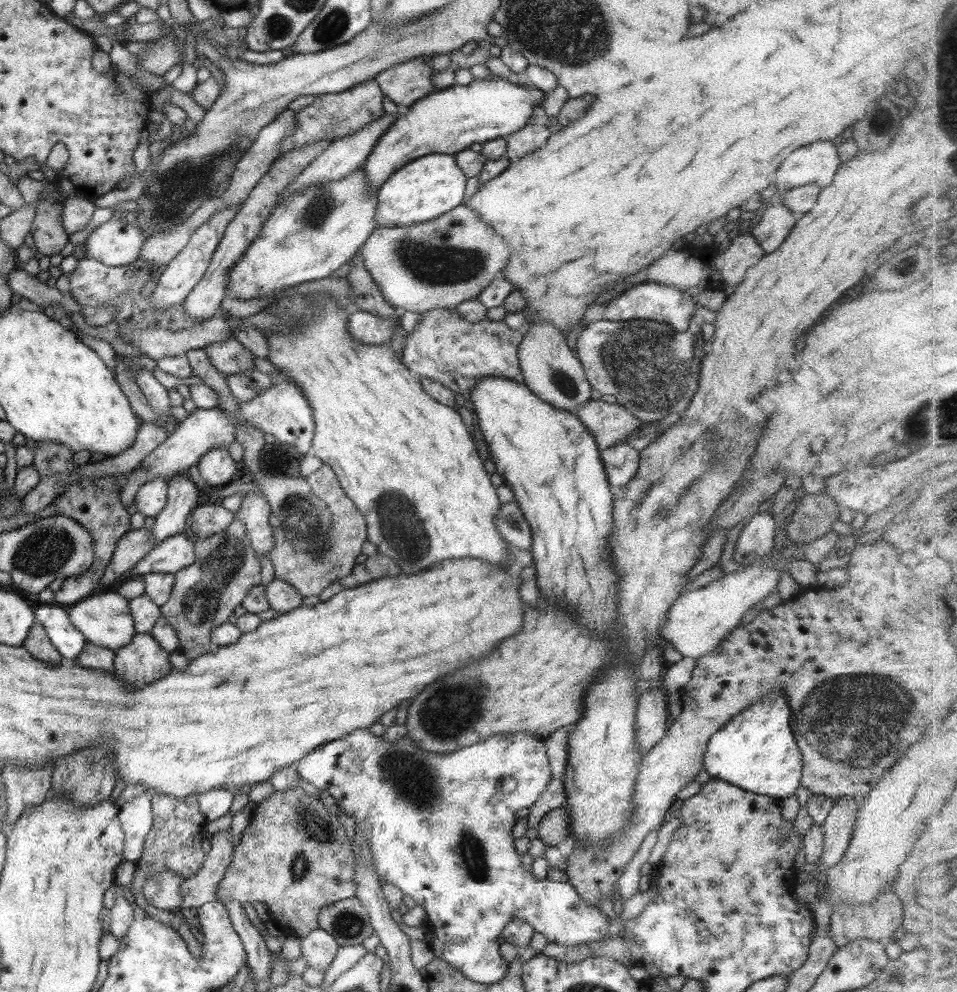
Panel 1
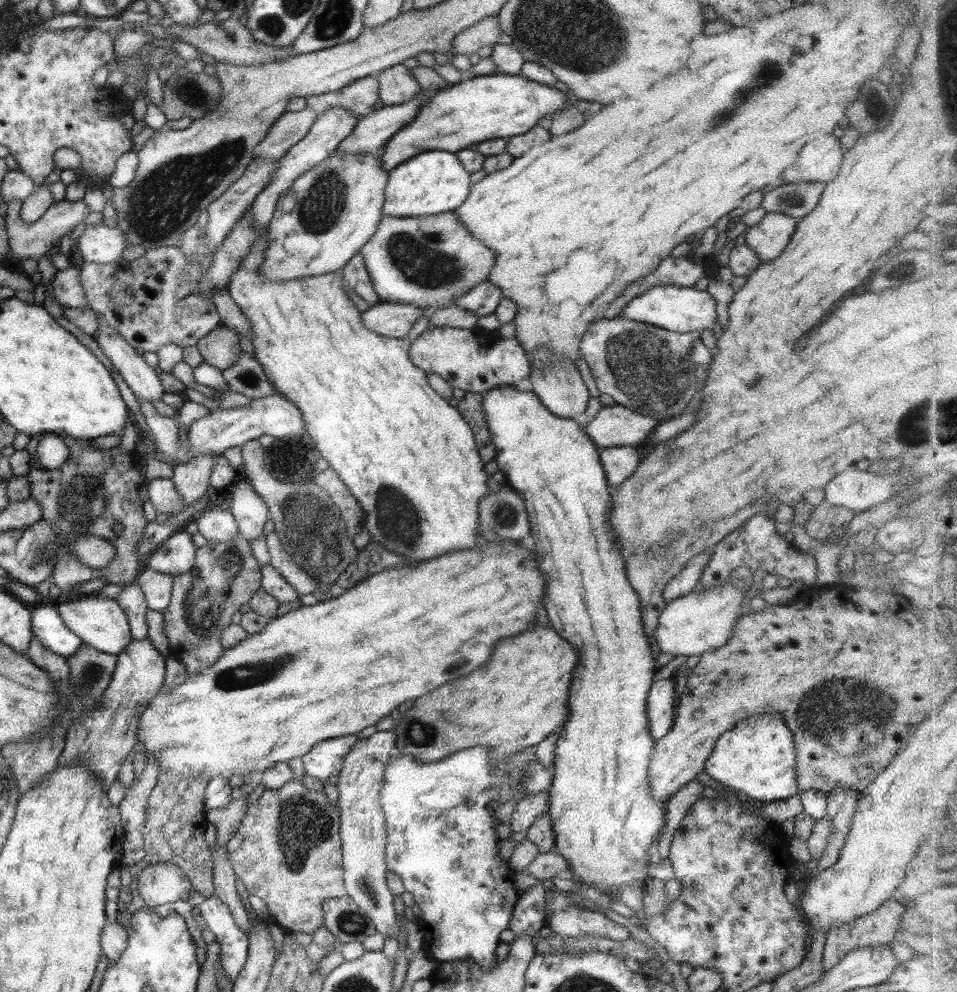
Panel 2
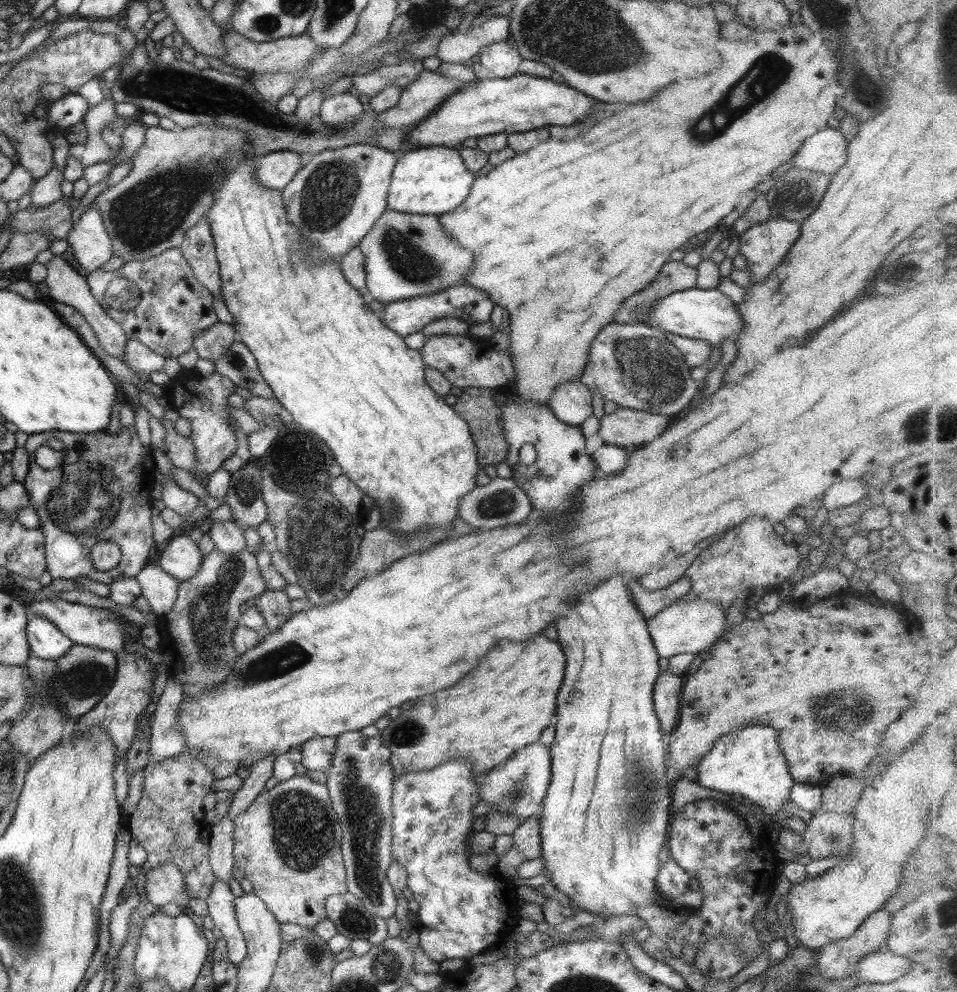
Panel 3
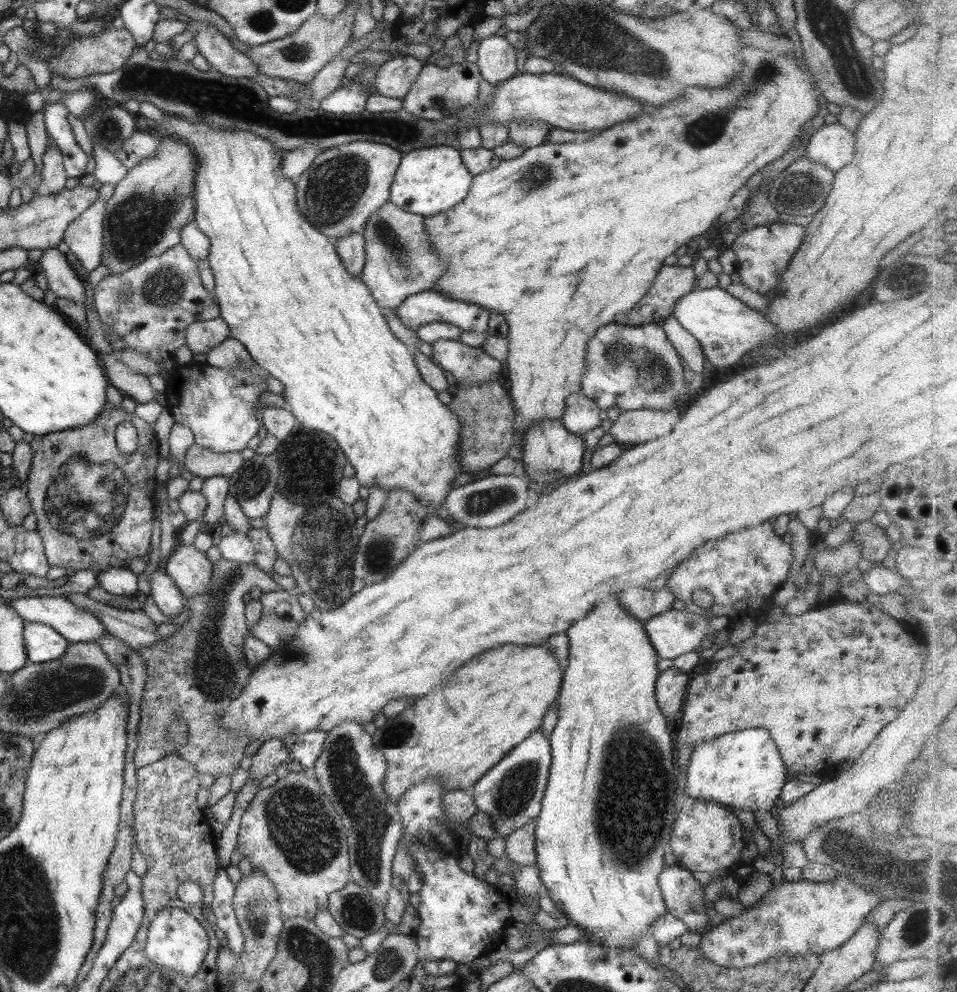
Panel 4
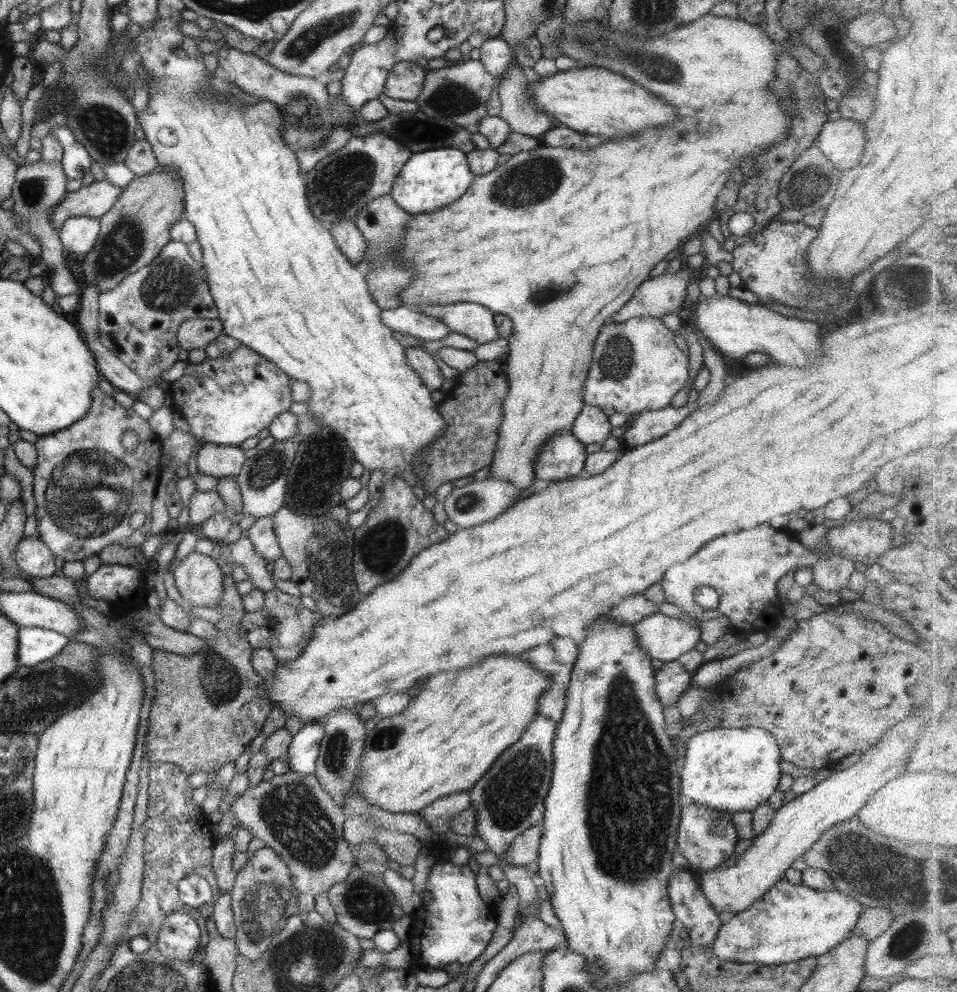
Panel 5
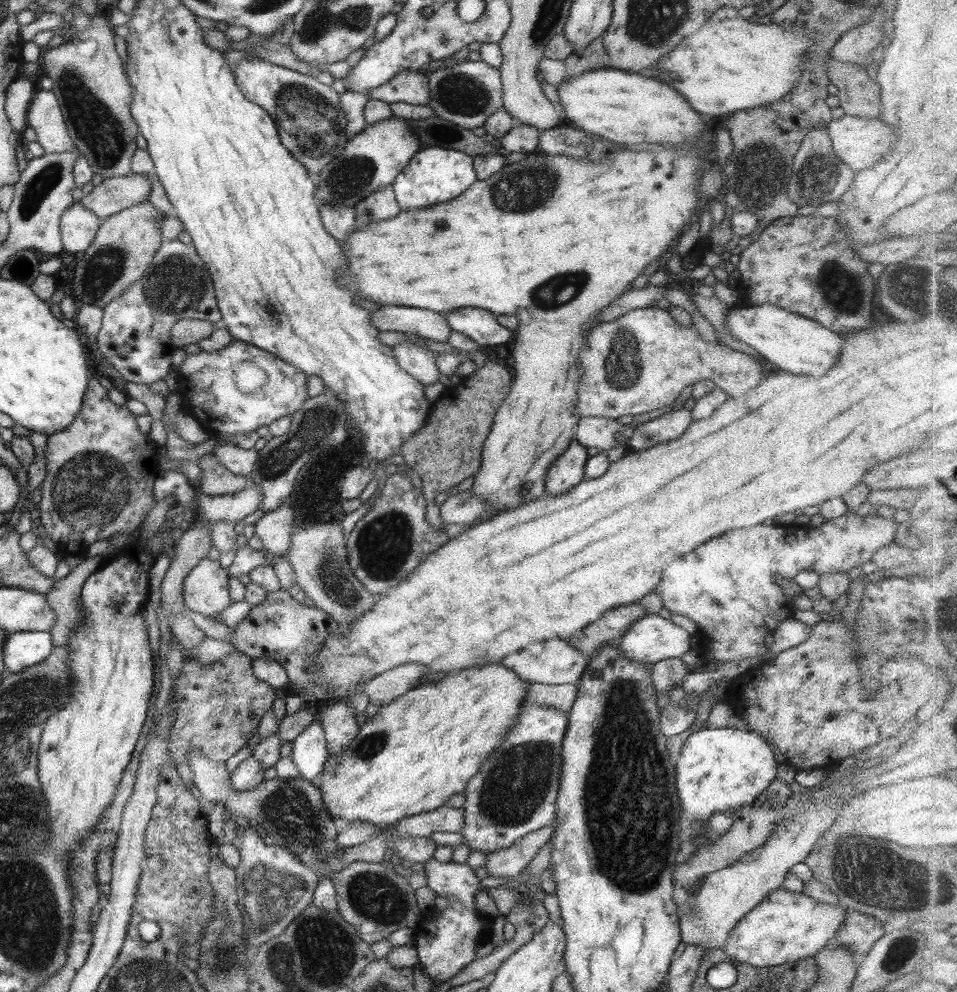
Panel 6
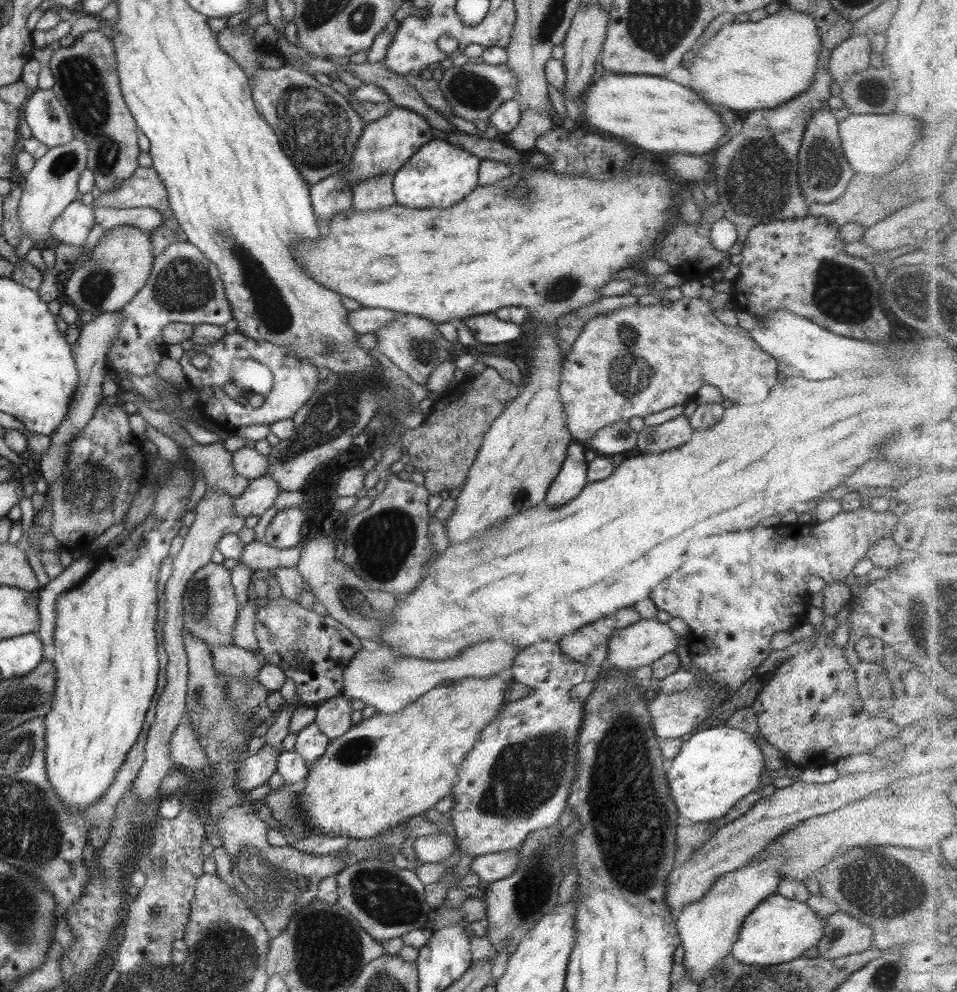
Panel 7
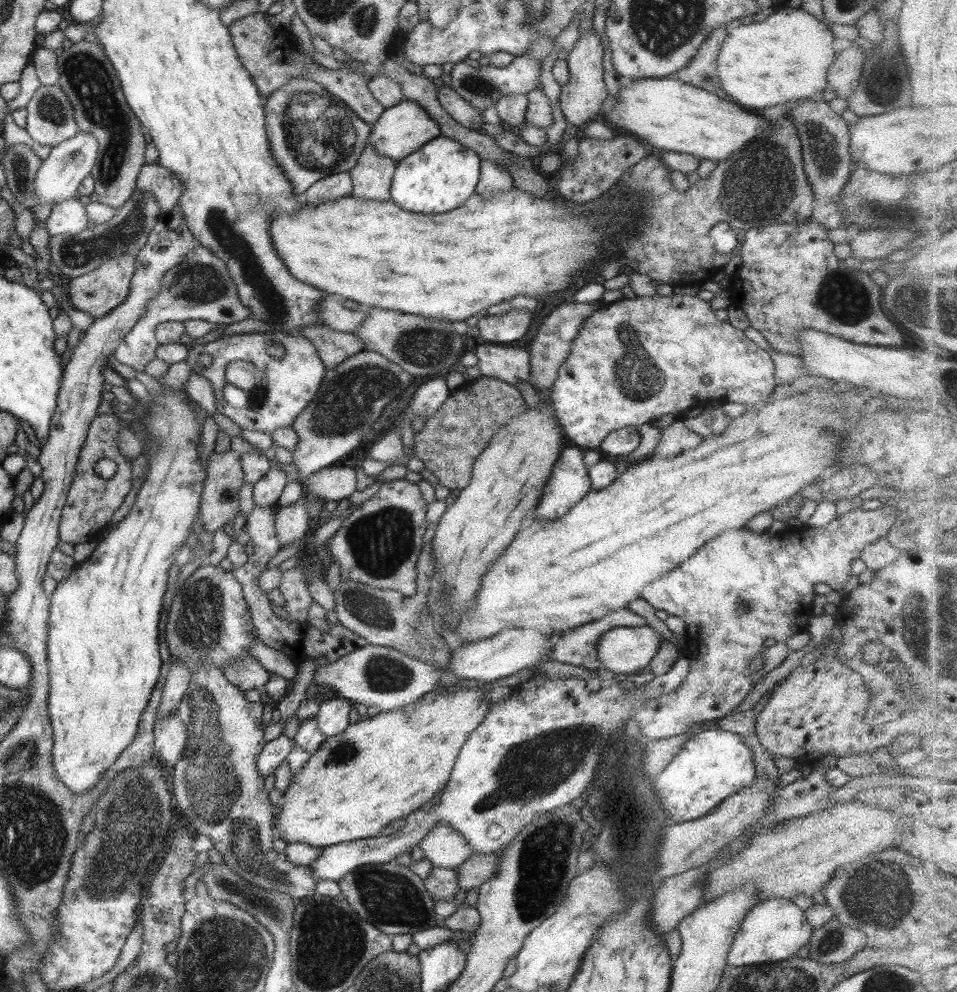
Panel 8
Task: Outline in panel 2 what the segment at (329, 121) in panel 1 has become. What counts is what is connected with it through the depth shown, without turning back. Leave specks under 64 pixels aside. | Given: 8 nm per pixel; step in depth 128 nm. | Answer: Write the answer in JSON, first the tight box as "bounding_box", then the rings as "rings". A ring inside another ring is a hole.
{"bounding_box":[305,74,378,117],"rings":[[[378,74],[357,78],[335,90],[315,96],[305,97],[306,106],[316,116],[325,112],[327,108],[341,108],[355,116],[363,117],[371,111],[371,105],[378,101]]]}

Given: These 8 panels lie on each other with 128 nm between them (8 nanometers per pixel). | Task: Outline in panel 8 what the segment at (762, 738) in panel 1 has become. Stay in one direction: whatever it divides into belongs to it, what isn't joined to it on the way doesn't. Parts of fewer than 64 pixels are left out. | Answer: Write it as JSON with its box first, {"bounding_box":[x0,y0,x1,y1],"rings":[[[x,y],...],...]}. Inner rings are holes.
{"bounding_box":[652,728,755,825],"rings":[[[709,728],[687,738],[687,742],[681,746],[679,754],[671,760],[671,764],[667,764],[667,768],[652,781],[652,787],[667,814],[666,822],[672,825],[704,817],[727,796],[739,792],[741,788],[751,786],[755,778],[751,750],[743,743],[741,736],[727,730]]]}

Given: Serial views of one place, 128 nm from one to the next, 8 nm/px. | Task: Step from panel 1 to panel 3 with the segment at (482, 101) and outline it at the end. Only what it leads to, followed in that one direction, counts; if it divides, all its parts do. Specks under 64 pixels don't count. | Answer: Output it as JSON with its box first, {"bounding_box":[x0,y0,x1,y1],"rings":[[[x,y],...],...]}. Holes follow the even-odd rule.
{"bounding_box":[405,72,597,149],"rings":[[[519,72],[510,78],[476,79],[449,95],[443,104],[405,135],[409,148],[445,146],[455,149],[465,138],[481,138],[501,132],[527,132],[546,125],[569,126],[597,112],[597,102],[579,94],[575,88],[550,78],[537,78]]]}

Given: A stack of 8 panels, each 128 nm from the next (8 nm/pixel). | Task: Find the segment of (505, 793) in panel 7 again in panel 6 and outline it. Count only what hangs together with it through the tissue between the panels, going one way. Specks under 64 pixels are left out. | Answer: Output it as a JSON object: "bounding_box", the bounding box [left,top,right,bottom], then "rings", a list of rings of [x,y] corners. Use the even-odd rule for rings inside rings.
{"bounding_box":[459,639,588,853],"rings":[[[549,639],[539,644],[529,644],[520,651],[515,651],[504,656],[500,663],[511,671],[515,671],[517,677],[523,681],[541,684],[576,684],[587,665],[588,658],[581,654],[567,640]],[[525,702],[525,706],[521,708],[521,712],[517,714],[517,722],[515,722],[515,724],[511,726],[511,730],[505,734],[505,740],[503,740],[501,744],[497,744],[497,746],[487,754],[487,758],[481,762],[479,770],[467,780],[467,784],[465,784],[465,788],[463,788],[463,797],[465,797],[461,806],[463,809],[463,829],[459,832],[463,837],[463,845],[479,853],[491,853],[513,846],[516,840],[522,838],[525,834],[552,824],[555,820],[555,811],[557,811],[555,805],[557,802],[557,789],[559,789],[561,765],[563,762],[563,758],[561,758],[561,743],[563,743],[565,729],[567,729],[567,713],[559,712],[559,710],[549,708],[549,706],[543,706],[543,704],[529,704],[529,702]]]}

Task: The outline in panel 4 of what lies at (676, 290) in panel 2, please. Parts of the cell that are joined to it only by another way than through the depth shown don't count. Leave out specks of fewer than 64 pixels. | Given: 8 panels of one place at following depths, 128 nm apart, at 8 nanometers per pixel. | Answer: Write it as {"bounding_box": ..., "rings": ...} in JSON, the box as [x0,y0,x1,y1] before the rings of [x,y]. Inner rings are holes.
{"bounding_box":[671,287,779,368],"rings":[[[693,287],[689,293],[679,297],[673,305],[671,316],[697,340],[705,360],[713,367],[723,368],[737,364],[744,353],[757,346],[765,347],[769,342],[779,342],[771,322],[761,311],[751,309],[720,287]]]}

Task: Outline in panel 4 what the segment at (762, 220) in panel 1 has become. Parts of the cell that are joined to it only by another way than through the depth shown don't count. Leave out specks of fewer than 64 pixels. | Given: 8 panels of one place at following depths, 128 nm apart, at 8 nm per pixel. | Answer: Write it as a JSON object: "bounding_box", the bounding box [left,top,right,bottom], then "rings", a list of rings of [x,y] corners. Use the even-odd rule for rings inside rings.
{"bounding_box":[726,222,805,295],"rings":[[[780,222],[769,223],[739,232],[726,251],[735,256],[734,266],[735,271],[739,274],[740,283],[745,288],[750,288],[757,294],[764,295],[775,289],[779,275],[787,269],[787,265],[799,248],[803,237],[805,237],[805,228],[801,225]]]}

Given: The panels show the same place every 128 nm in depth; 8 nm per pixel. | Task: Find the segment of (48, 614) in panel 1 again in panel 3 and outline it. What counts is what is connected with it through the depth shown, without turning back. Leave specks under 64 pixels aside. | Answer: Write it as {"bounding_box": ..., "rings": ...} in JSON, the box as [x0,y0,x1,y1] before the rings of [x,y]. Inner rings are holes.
{"bounding_box":[27,614,72,660],"rings":[[[35,614],[27,619],[27,639],[31,653],[47,660],[63,656],[72,645],[51,621]]]}

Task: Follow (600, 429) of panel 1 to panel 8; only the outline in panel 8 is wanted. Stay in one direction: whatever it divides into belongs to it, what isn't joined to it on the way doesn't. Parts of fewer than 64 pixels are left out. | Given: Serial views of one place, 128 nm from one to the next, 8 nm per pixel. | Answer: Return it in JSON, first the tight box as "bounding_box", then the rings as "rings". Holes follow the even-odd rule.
{"bounding_box":[651,418,703,459],"rings":[[[678,418],[669,426],[660,429],[659,441],[651,456],[662,459],[678,455],[682,450],[697,446],[701,439],[703,438],[688,430]]]}

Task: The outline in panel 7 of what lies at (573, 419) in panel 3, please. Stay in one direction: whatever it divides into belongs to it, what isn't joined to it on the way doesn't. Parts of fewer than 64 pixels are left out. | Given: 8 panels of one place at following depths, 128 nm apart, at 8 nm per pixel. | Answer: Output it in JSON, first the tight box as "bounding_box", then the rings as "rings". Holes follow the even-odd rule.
{"bounding_box":[586,422,637,457],"rings":[[[615,422],[599,428],[591,437],[586,448],[597,455],[610,457],[625,453],[637,444],[636,433],[629,428],[628,422]]]}

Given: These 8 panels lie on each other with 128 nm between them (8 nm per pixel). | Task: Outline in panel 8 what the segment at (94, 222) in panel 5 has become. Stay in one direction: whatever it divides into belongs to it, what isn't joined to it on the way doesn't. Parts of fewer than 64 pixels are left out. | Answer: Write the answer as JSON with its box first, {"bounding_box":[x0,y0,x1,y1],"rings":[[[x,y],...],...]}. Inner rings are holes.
{"bounding_box":[45,200,87,236],"rings":[[[63,200],[51,207],[50,213],[45,220],[45,228],[49,236],[55,234],[77,234],[87,226],[87,217],[83,204],[78,200]]]}

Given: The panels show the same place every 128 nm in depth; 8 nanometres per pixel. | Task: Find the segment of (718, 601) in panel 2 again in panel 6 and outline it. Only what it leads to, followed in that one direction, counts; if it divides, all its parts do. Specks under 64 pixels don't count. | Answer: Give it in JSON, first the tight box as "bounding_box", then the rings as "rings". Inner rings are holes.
{"bounding_box":[617,613,690,663],"rings":[[[646,613],[643,618],[637,619],[617,641],[617,647],[623,657],[637,662],[655,663],[659,660],[679,658],[681,654],[690,650],[690,634],[675,626],[669,619]]]}

